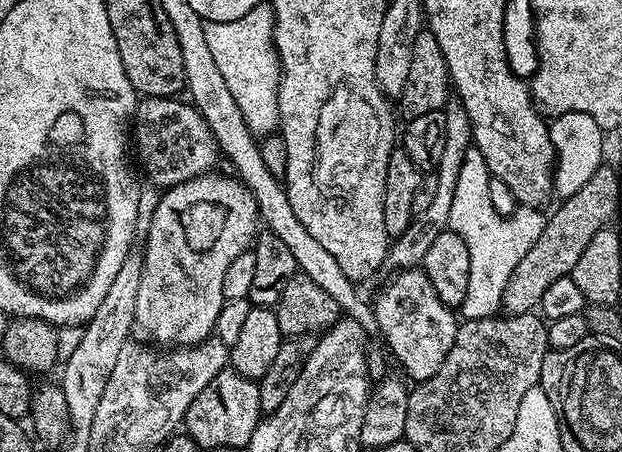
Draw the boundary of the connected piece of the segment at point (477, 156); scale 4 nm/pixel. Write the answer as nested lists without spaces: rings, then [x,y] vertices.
[[[470,147],[463,155],[463,167],[459,167],[459,183],[455,183],[455,199],[451,199],[449,229],[467,243],[471,254],[471,279],[467,282],[467,299],[459,307],[462,318],[474,321],[480,317],[494,316],[501,309],[501,296],[505,281],[511,279],[519,259],[531,251],[535,239],[543,235],[546,214],[540,208],[523,205],[514,208],[509,216],[499,215],[491,207],[489,178],[491,174],[483,155],[475,147]]]

